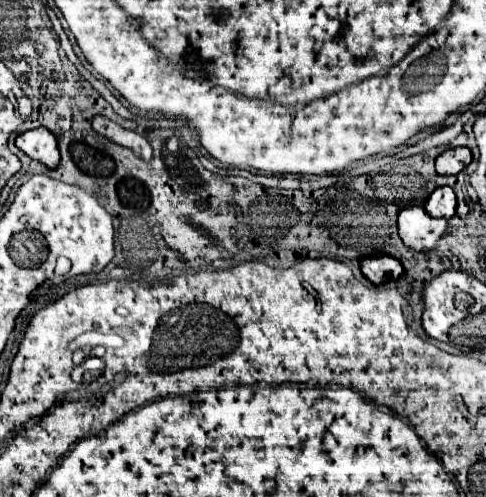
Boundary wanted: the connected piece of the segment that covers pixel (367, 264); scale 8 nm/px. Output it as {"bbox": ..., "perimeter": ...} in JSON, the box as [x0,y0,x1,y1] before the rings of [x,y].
{"bbox":[360,256,402,284],"perimeter":[[[368,256],[360,262],[362,274],[372,284],[384,284],[390,280],[398,280],[402,276],[402,264],[392,256]]]}

